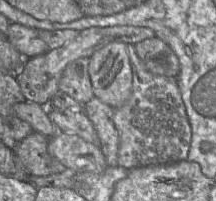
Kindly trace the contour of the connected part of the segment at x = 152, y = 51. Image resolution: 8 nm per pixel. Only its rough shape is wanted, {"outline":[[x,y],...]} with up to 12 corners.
{"outline":[[155,36],[134,47],[149,72],[178,77],[179,59]]}

